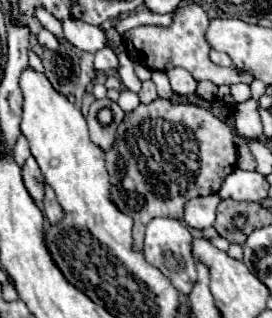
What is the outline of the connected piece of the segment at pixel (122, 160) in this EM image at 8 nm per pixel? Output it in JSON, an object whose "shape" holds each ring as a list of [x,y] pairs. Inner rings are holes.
{"shape":[[[156,98],[150,104],[140,104],[136,110],[126,114],[126,134],[122,140],[116,140],[112,148],[108,148],[106,154],[106,170],[110,176],[110,198],[116,204],[116,208],[134,220],[134,250],[142,250],[144,230],[148,222],[156,216],[176,218],[182,220],[184,216],[184,204],[190,198],[196,196],[208,196],[216,194],[226,178],[228,172],[232,172],[238,164],[238,148],[236,144],[226,144],[226,122],[218,120],[212,112],[208,112],[202,106],[194,104],[172,104],[170,100]],[[180,126],[190,132],[192,140],[198,142],[198,174],[194,180],[194,152],[190,150],[190,140],[182,140],[180,144]]]}

